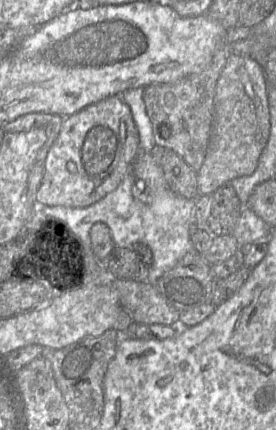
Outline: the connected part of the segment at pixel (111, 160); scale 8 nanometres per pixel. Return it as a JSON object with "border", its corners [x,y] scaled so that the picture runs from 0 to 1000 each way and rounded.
{"border":[[[438,221],[391,226],[236,272],[217,309],[178,349],[149,428],[130,451],[138,477],[308,484],[420,442],[507,353],[504,309],[475,253]]]}

